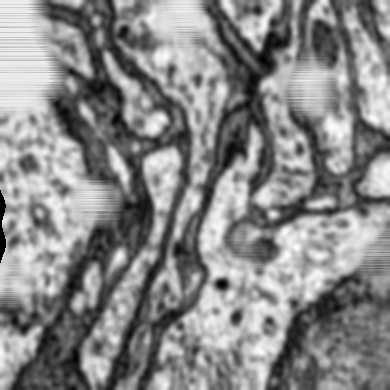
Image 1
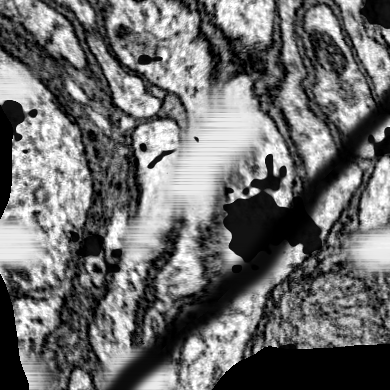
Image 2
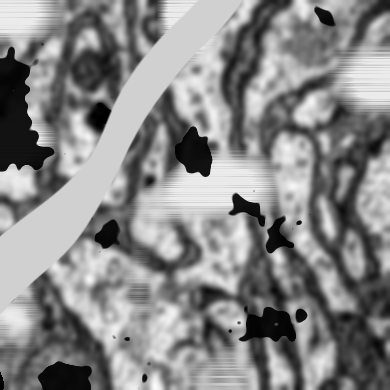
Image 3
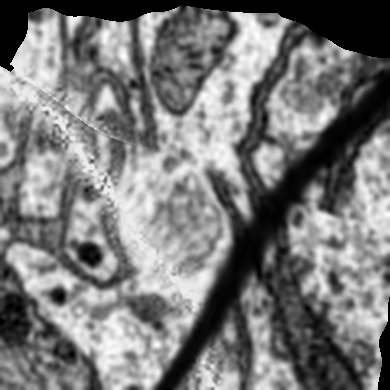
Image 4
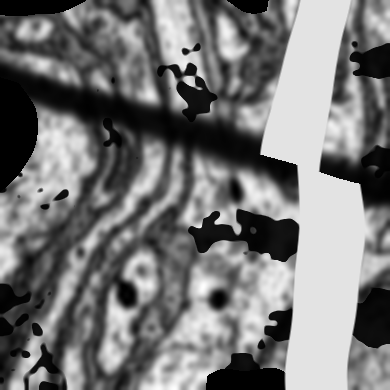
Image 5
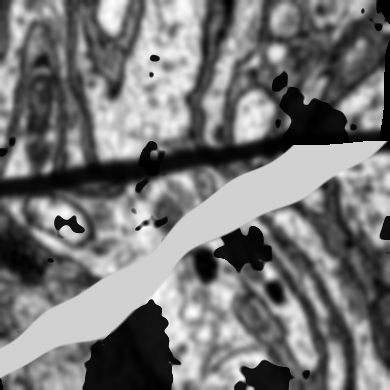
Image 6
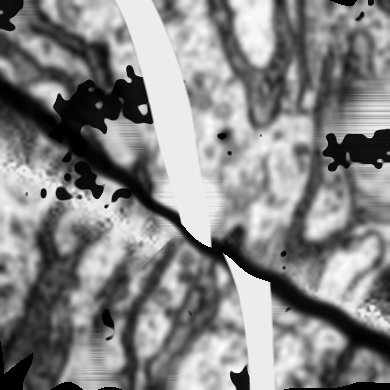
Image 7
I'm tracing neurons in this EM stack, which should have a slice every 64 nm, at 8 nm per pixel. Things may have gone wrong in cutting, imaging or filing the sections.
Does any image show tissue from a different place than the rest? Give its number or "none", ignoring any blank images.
none

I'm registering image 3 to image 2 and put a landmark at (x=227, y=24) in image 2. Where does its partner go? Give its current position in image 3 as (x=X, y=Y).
(x=211, y=58)

